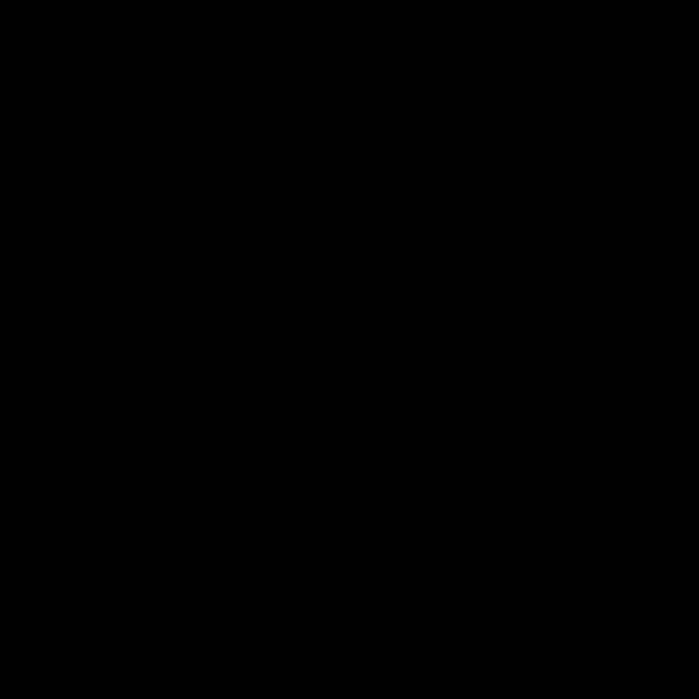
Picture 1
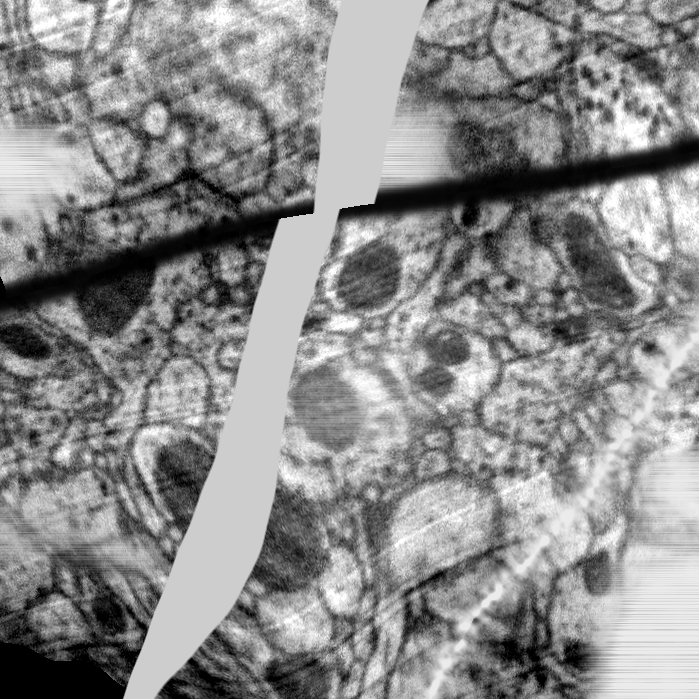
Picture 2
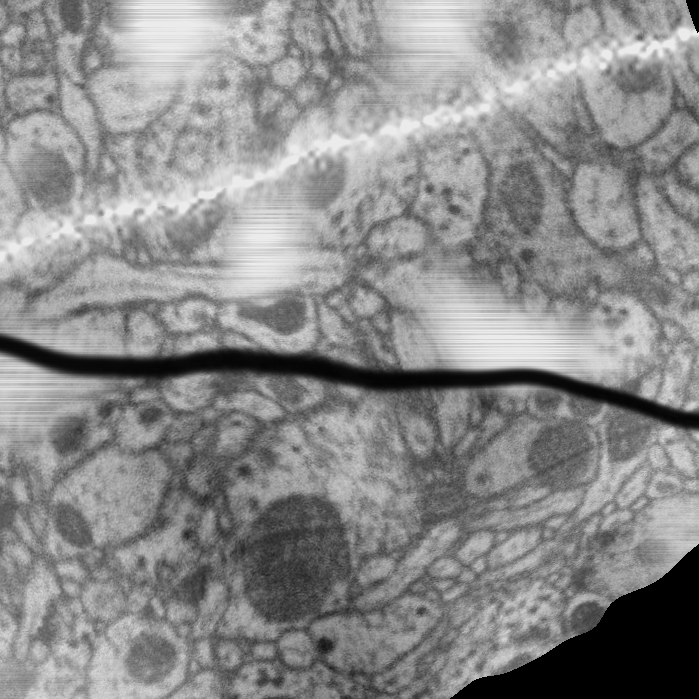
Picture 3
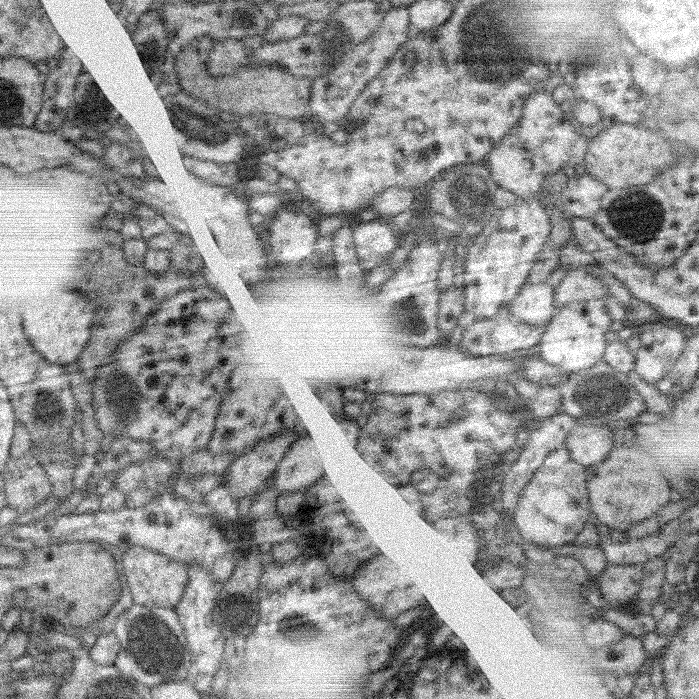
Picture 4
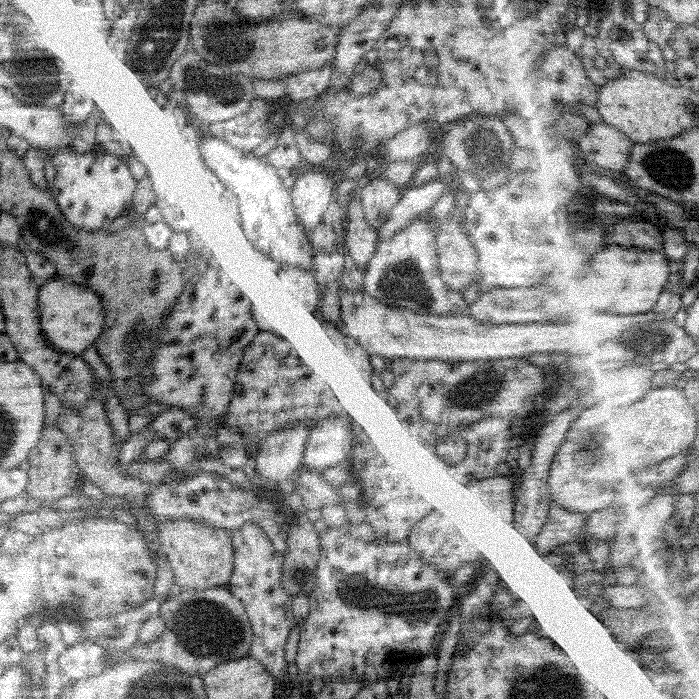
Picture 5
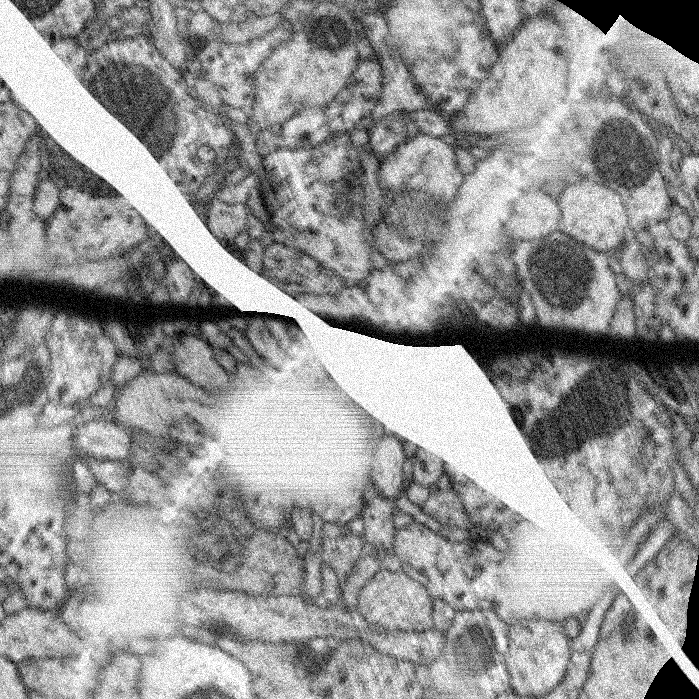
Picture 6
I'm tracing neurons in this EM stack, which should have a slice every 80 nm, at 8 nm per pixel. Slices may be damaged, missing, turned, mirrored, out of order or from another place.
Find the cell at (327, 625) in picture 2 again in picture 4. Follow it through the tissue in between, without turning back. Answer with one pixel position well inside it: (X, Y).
(626, 490)

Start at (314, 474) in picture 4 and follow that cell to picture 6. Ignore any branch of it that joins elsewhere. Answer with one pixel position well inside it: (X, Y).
(387, 464)

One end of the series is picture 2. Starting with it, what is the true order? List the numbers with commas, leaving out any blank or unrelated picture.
2, 6, 3, 5, 4

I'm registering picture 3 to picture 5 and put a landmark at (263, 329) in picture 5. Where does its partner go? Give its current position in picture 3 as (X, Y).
(398, 222)

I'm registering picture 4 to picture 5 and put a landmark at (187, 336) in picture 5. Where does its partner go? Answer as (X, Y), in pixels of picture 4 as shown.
(164, 365)

